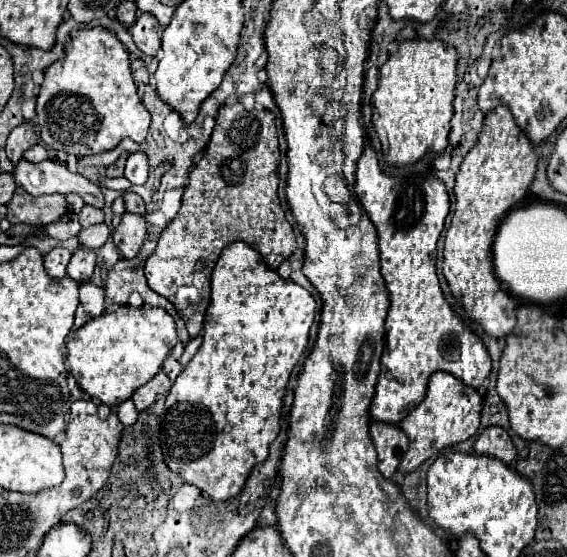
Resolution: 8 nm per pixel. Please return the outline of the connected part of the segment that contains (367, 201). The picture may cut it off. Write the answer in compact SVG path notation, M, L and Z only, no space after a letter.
M369 145L363 149L355 175L355 193L379 233L381 275L387 283L391 301L385 321L387 347L381 357L377 391L369 411L375 421L399 423L423 401L431 373L447 371L479 389L491 373L493 361L483 341L463 323L445 299L435 273L435 247L449 213L445 183L435 175L391 177L383 173L377 153Z

